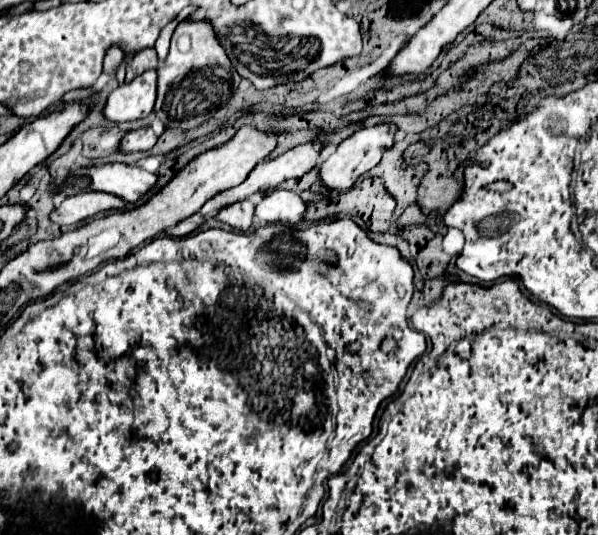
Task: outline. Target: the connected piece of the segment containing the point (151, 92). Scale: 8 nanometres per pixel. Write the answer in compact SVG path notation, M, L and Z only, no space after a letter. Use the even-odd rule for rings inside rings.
M145 70L129 84L121 84L111 92L105 106L105 118L111 122L129 122L145 118L155 104L157 72Z

